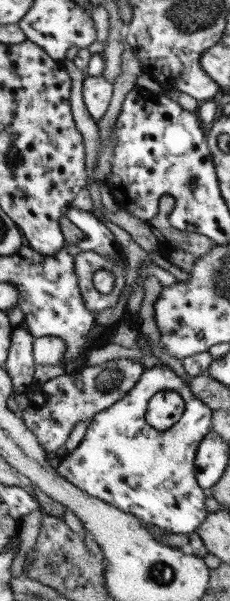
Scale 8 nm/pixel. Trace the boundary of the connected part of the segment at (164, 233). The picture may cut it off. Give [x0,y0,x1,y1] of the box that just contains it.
[146,196,214,273]

